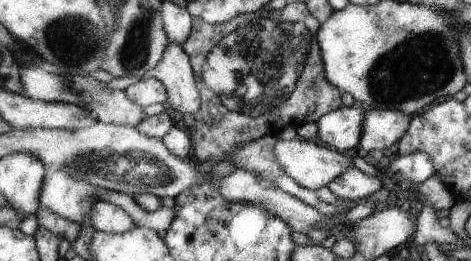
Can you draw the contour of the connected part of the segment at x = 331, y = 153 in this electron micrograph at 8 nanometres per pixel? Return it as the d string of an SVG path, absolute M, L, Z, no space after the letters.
M298 137L293 140L279 139L275 145L274 153L281 170L284 170L288 177L292 177L298 185L308 189L317 190L328 186L342 176L348 168L355 167L352 153L334 149L319 141L306 141Z

